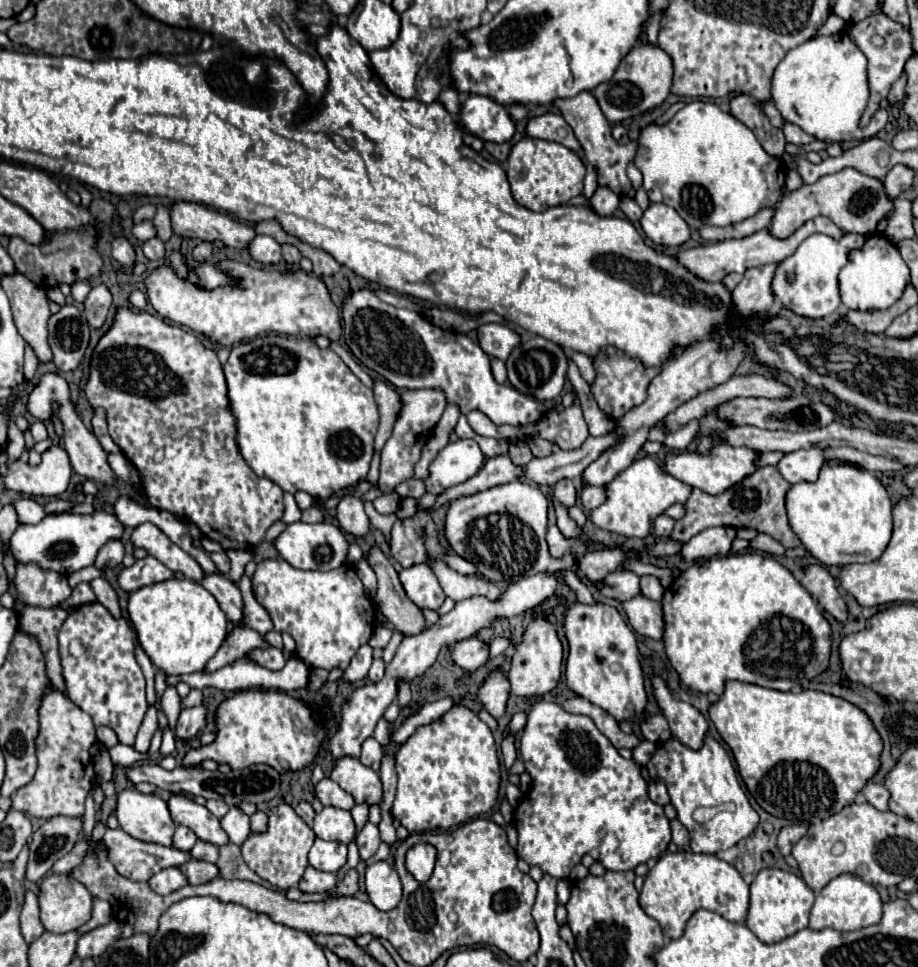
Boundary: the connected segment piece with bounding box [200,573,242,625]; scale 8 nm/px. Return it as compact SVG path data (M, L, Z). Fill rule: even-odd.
M206 573L200 585L216 597L222 611L234 625L242 625L242 595L230 577L224 577L220 573Z

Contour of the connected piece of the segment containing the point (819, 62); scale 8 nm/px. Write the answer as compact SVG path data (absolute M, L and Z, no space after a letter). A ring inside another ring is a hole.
M846 31L836 33L836 37L816 35L796 49L788 51L776 67L772 79L772 101L782 117L824 143L864 141L884 129L888 121L886 109L878 109L864 129L858 127L868 97L870 89L866 55L860 51L860 47L856 47Z

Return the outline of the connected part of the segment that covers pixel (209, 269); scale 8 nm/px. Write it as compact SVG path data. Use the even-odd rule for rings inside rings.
M200 263L200 265L194 265L194 271L198 273L200 277L200 287L204 289L216 289L220 285L226 285L230 283L230 279L226 277L226 273L222 273L214 263Z

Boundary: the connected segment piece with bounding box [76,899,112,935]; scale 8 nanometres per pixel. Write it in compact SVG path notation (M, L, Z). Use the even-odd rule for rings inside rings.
M94 899L94 909L92 909L90 921L84 923L84 925L80 925L80 927L76 929L76 933L78 933L78 935L84 935L84 933L88 933L88 931L92 931L92 929L96 929L96 927L102 927L102 925L110 923L110 921L112 921L110 903L108 903L108 901Z

